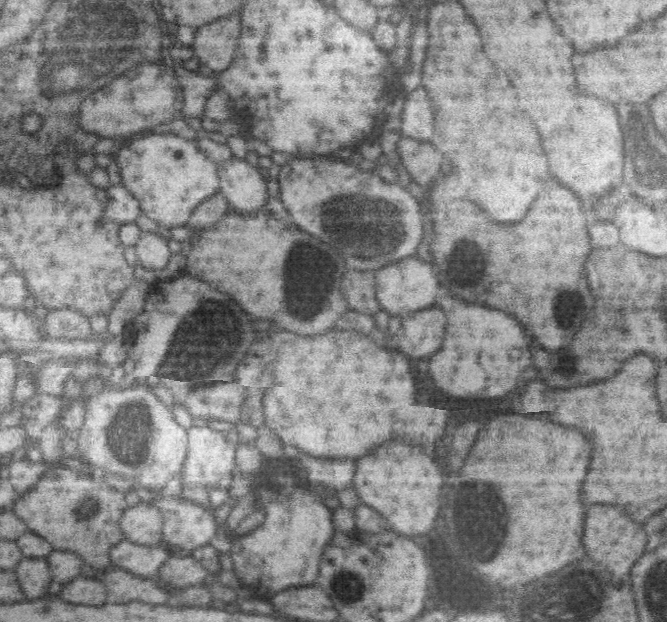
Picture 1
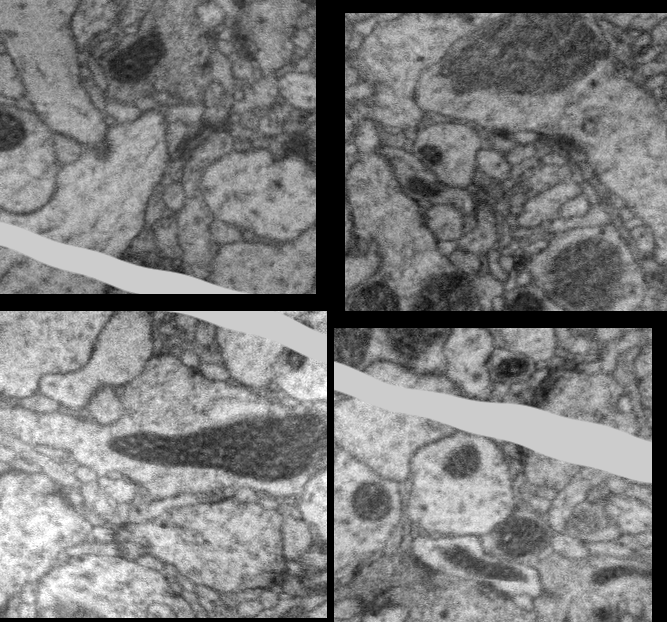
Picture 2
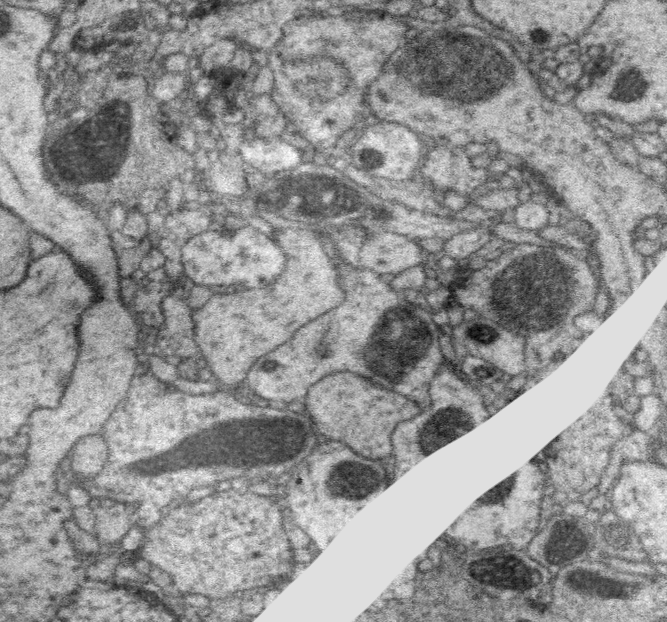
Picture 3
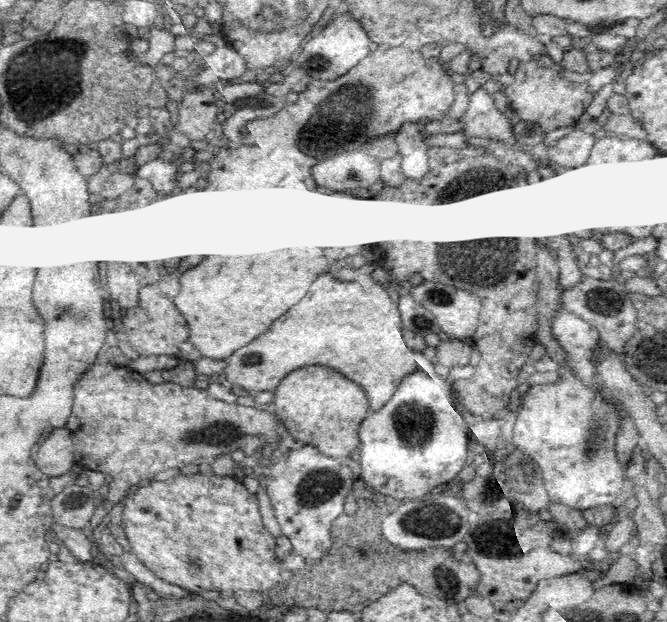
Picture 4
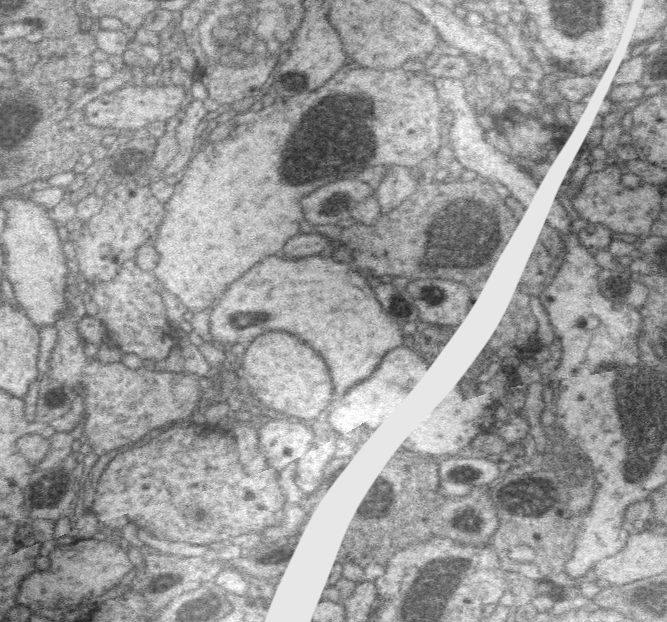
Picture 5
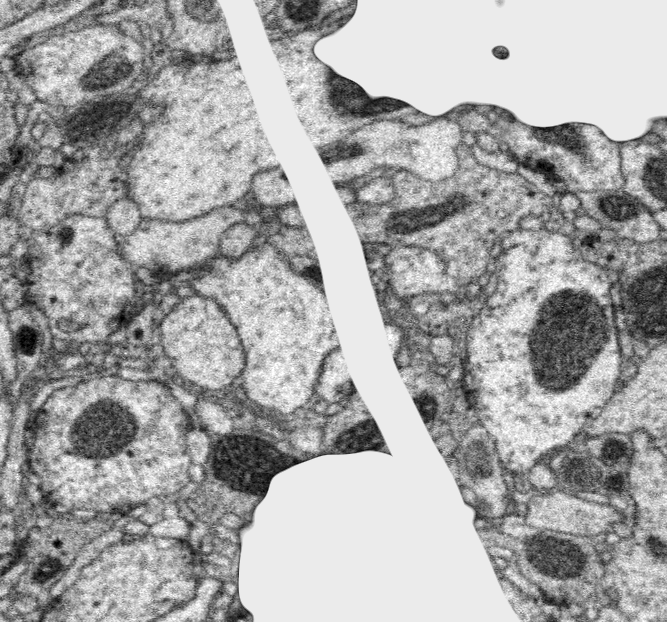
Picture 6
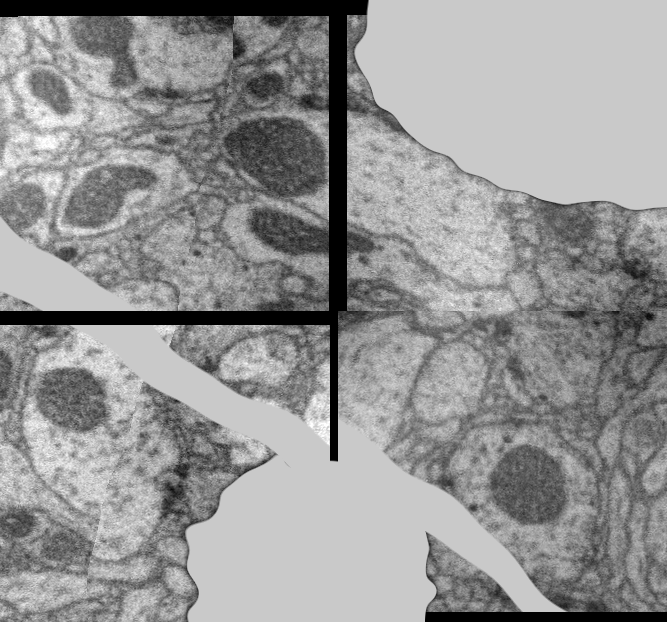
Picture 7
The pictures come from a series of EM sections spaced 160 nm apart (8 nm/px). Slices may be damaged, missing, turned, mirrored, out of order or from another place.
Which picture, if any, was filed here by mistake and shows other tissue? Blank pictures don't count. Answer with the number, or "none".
1

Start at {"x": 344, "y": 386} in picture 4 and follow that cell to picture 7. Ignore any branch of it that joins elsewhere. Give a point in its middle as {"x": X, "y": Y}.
{"x": 453, "y": 382}

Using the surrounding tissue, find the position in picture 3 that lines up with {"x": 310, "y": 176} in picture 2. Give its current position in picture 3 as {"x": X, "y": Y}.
{"x": 292, "y": 247}

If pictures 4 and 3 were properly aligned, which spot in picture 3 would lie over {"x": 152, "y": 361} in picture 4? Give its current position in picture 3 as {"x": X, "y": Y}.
{"x": 171, "y": 366}

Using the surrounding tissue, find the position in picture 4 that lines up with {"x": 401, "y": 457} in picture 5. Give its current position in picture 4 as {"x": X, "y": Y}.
{"x": 365, "y": 490}

